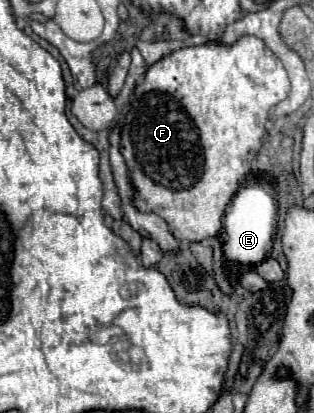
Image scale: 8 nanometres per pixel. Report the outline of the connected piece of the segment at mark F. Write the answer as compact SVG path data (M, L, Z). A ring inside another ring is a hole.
M243 36L235 44L185 46L155 62L131 94L131 108L121 126L121 154L131 170L135 208L159 214L179 242L213 238L223 226L223 214L239 186L247 180L265 136L271 110L287 98L291 82L287 70L265 42Z

